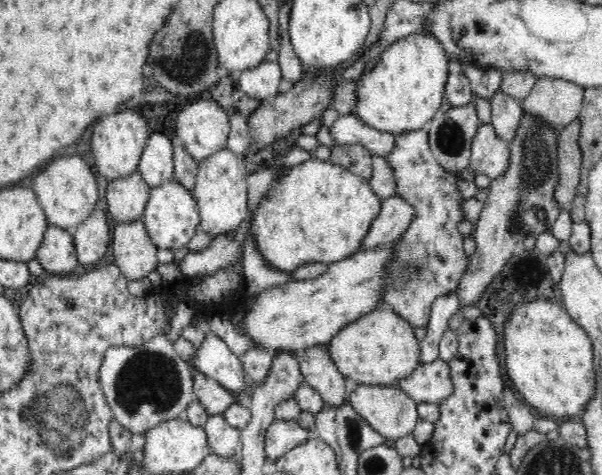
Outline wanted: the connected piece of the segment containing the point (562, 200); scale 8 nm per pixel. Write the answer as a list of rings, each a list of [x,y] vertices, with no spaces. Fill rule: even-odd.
[[[579,122],[572,124],[559,133],[557,146],[557,163],[559,163],[559,180],[555,190],[555,201],[560,210],[570,210],[578,188],[579,173],[582,166],[581,148],[578,147]]]

